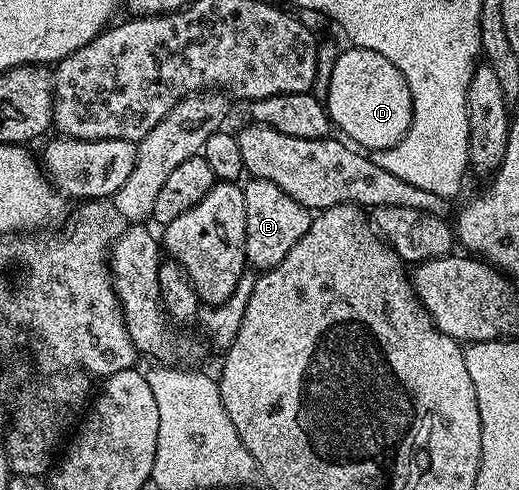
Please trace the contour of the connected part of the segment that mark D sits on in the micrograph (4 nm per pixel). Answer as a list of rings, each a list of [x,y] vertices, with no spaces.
[[[347,46],[347,49],[336,58],[335,65],[331,68],[331,77],[327,80],[325,107],[328,116],[337,125],[337,128],[344,132],[342,135],[352,145],[363,150],[392,148],[407,133],[411,125],[411,94],[401,70],[397,70],[397,66],[393,66],[393,62],[389,62],[389,58],[368,48]]]

